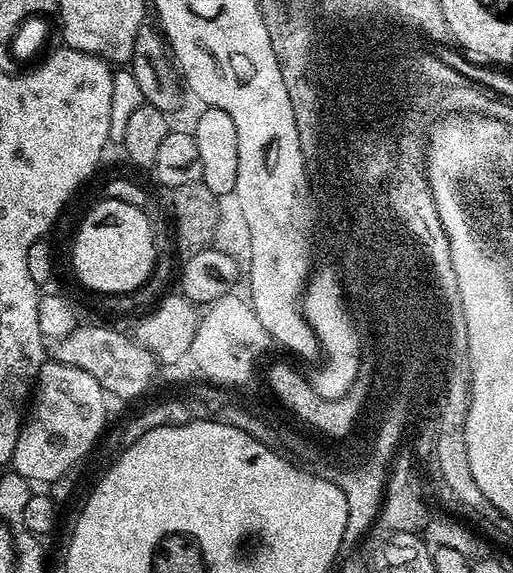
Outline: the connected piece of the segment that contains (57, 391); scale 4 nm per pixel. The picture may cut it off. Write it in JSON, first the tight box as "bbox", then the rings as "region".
{"bbox":[11,362,108,486],"region":[[[55,362],[44,363],[34,388],[30,415],[20,430],[18,446],[14,446],[11,471],[29,482],[41,480],[44,486],[61,478],[71,467],[79,465],[83,456],[95,446],[108,416],[107,402],[106,389],[98,386],[86,370]]]}

